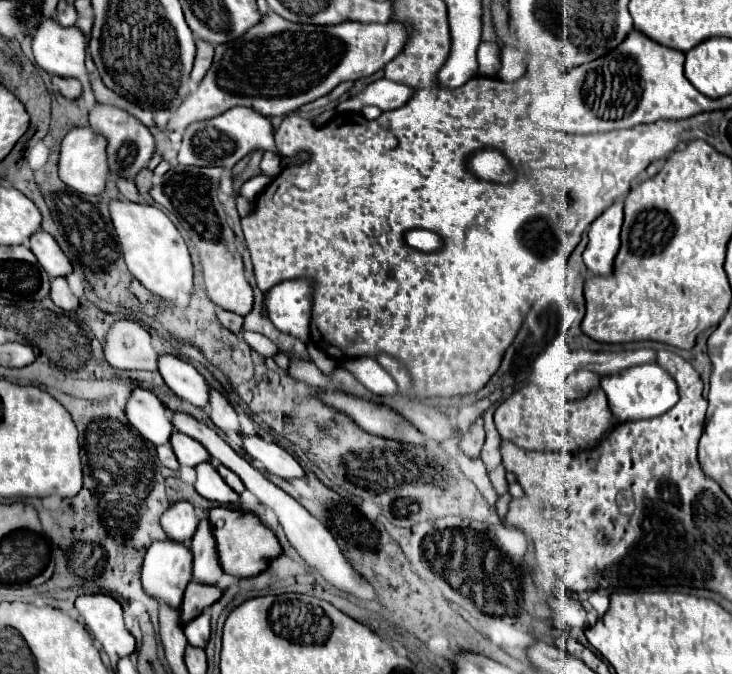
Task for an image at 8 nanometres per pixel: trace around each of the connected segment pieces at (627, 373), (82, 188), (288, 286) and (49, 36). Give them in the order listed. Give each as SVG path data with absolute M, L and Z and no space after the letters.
M648 362L648 364L626 368L616 374L600 376L600 382L602 382L602 390L608 396L610 410L620 423L660 416L679 400L676 382L656 362Z
M72 128L62 140L60 160L58 160L60 180L72 190L86 196L100 196L106 188L108 180L108 164L106 164L106 140L90 128Z
M310 278L286 280L268 294L268 312L274 326L286 334L292 334L304 342L310 340L308 324L312 312L314 282Z
M54 20L42 22L32 36L36 64L52 76L78 78L84 86L90 84L86 62L86 38L80 28L64 28Z

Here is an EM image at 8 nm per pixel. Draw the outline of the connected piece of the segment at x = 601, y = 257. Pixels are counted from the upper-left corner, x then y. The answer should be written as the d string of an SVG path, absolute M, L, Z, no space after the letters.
M616 200L598 220L590 226L588 246L584 250L584 264L592 274L608 276L614 272L614 258L620 248L620 228L622 228L622 200Z

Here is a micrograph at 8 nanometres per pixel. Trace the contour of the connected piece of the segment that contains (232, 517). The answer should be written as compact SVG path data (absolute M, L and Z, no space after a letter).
M210 508L208 520L210 520L212 534L214 534L216 548L218 548L218 562L222 566L222 570L230 576L236 576L236 578L258 576L270 564L270 558L276 558L278 554L282 554L282 548L280 548L276 536L272 534L272 530L268 530L250 512L238 512L238 510L228 510L228 508Z

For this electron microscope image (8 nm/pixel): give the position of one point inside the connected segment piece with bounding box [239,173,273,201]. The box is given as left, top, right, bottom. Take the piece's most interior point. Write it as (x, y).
(252, 188)

